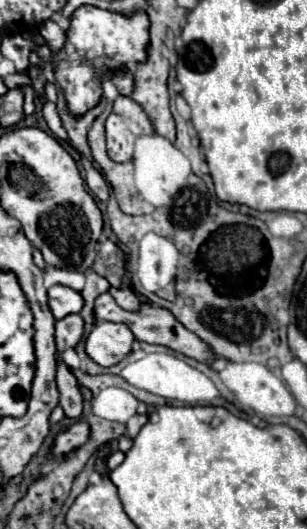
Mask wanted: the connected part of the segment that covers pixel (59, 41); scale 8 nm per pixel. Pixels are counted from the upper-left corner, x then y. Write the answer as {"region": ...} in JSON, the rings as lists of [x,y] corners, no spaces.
{"region":[[[48,19],[38,31],[44,35],[52,51],[56,51],[56,47],[64,47],[64,29],[56,21]]]}

